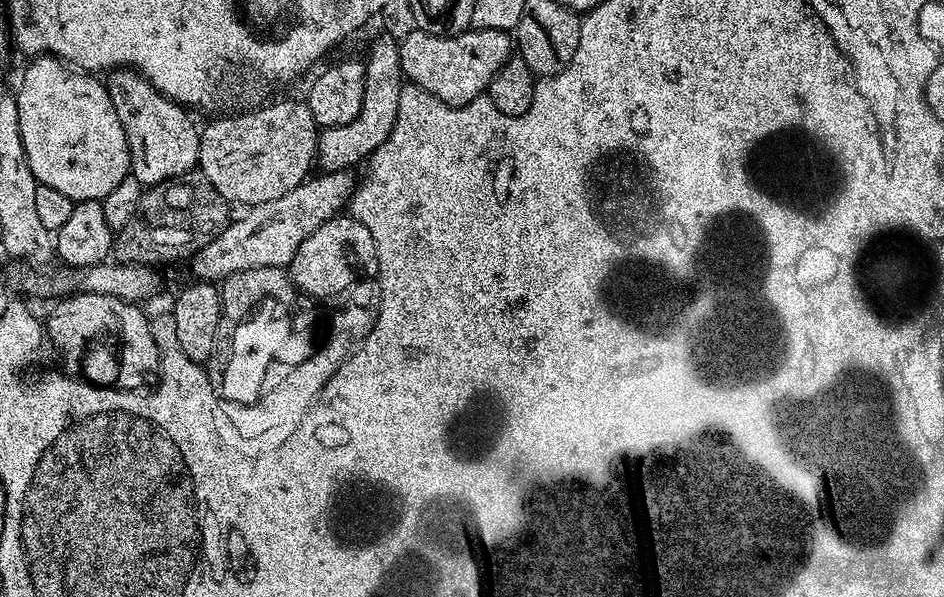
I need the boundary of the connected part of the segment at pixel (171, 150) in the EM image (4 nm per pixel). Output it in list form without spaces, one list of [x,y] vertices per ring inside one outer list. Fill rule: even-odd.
[[[128,70],[113,71],[107,77],[106,87],[114,110],[118,110],[118,122],[122,122],[122,130],[126,130],[131,179],[142,186],[164,184],[168,180],[187,177],[191,173],[188,171],[197,167],[201,129],[192,125],[188,117],[191,115],[181,105],[167,100],[147,80]]]

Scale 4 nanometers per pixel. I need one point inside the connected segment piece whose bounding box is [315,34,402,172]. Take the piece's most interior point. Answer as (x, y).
(337, 148)

